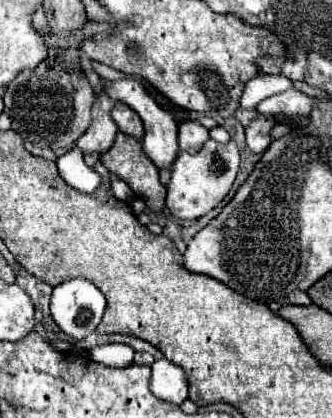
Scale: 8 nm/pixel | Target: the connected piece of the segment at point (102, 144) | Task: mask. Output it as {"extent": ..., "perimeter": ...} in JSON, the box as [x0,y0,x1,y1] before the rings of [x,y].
{"extent":[76,88,118,152],"perimeter":[[[106,88],[96,94],[96,100],[92,104],[92,124],[76,142],[82,152],[106,152],[112,146],[118,132],[118,126],[110,116],[114,104],[116,100],[110,100],[110,96],[106,96]]]}

